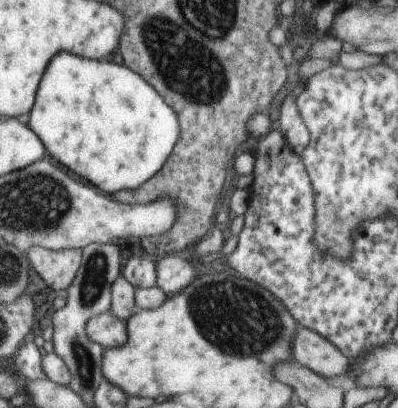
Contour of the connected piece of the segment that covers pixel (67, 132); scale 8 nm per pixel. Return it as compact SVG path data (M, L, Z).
M67 52L49 62L29 116L29 128L37 133L51 157L109 194L123 188L137 188L153 178L180 138L179 120L173 108L134 70L110 59L77 58Z

